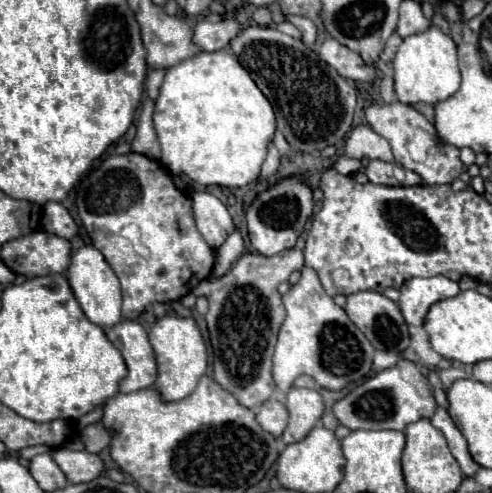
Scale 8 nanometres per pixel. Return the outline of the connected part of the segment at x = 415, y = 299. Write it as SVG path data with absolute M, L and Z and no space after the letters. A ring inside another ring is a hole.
M434 275L428 279L408 279L400 287L400 311L406 319L408 325L422 327L426 321L426 315L430 307L442 299L456 297L460 293L458 283L444 277L444 275Z

